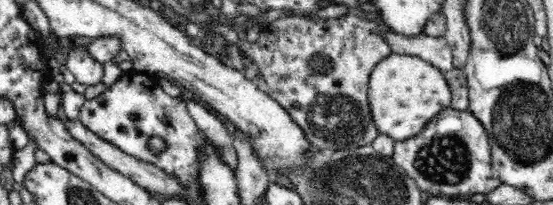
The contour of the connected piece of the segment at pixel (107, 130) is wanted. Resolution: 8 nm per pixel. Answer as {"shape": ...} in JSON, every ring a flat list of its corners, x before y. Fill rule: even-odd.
{"shape":[[134,69,124,72,119,81,102,95,85,100,78,120,98,137,118,147,123,153,147,162,176,175,181,183,197,184,200,177,202,149,208,142,198,125,190,116,188,100,181,96,170,97,162,90,153,75,142,74],[150,140,165,142,165,149,156,154,150,148]]}

